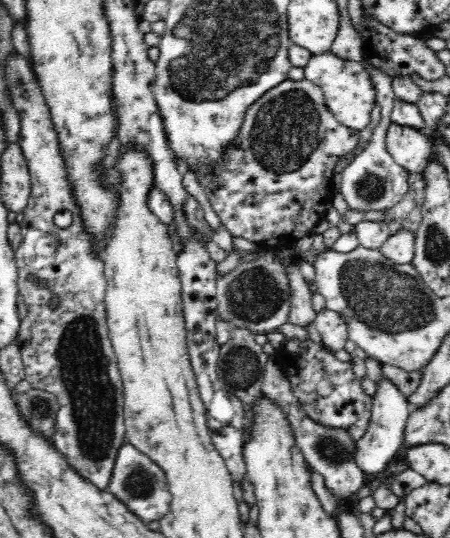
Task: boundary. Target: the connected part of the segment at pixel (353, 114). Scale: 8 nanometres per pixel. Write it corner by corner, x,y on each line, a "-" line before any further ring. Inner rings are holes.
328,51
312,55
303,69
305,78
323,90
326,106
342,126
360,132
372,122
370,114
376,104
375,90
362,63
342,60

